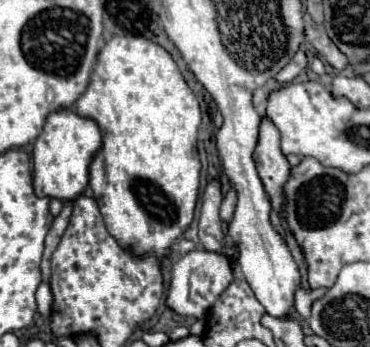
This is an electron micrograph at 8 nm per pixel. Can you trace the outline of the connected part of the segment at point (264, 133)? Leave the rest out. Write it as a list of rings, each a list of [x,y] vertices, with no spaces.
[[[261,116],[253,160],[257,166],[257,174],[265,186],[265,192],[271,198],[273,208],[279,210],[281,222],[283,226],[287,226],[283,218],[283,184],[289,178],[291,166],[279,148],[279,130],[267,116]]]

